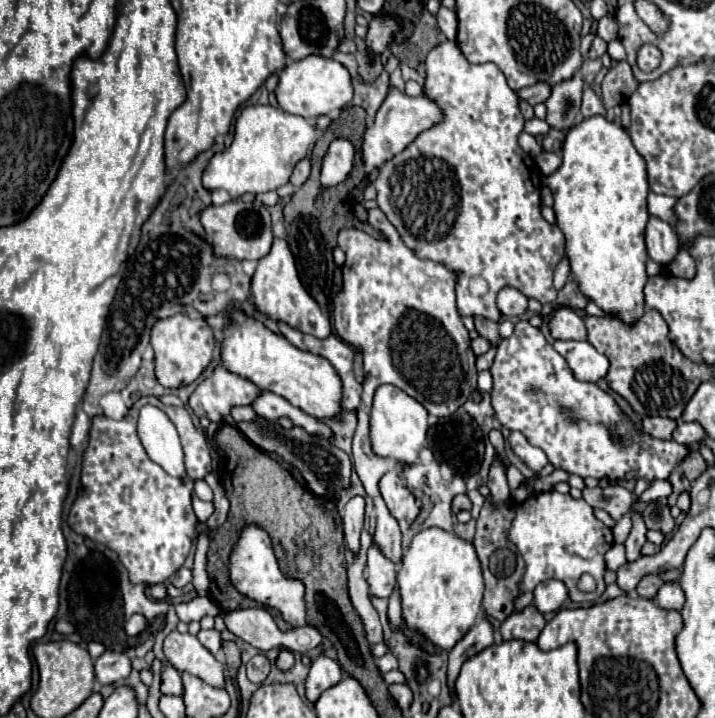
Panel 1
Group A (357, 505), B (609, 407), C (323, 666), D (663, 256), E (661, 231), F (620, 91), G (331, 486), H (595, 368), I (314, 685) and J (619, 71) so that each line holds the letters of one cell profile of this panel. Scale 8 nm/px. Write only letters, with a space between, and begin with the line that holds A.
A
B
C I
D E
F J
G
H

